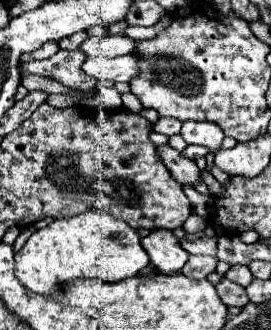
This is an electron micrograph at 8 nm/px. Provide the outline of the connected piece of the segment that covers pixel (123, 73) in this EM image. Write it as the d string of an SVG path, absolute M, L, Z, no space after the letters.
M131 53L113 59L87 59L81 69L97 81L131 81L137 73L137 55Z

